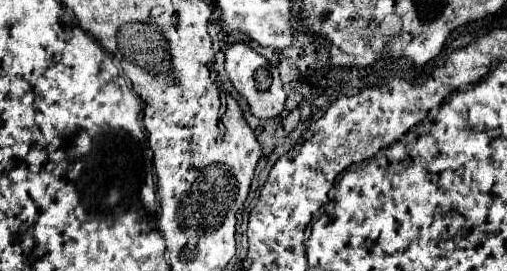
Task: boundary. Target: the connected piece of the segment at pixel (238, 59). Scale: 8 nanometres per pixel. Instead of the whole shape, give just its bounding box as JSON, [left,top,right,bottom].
[225,43,285,119]

